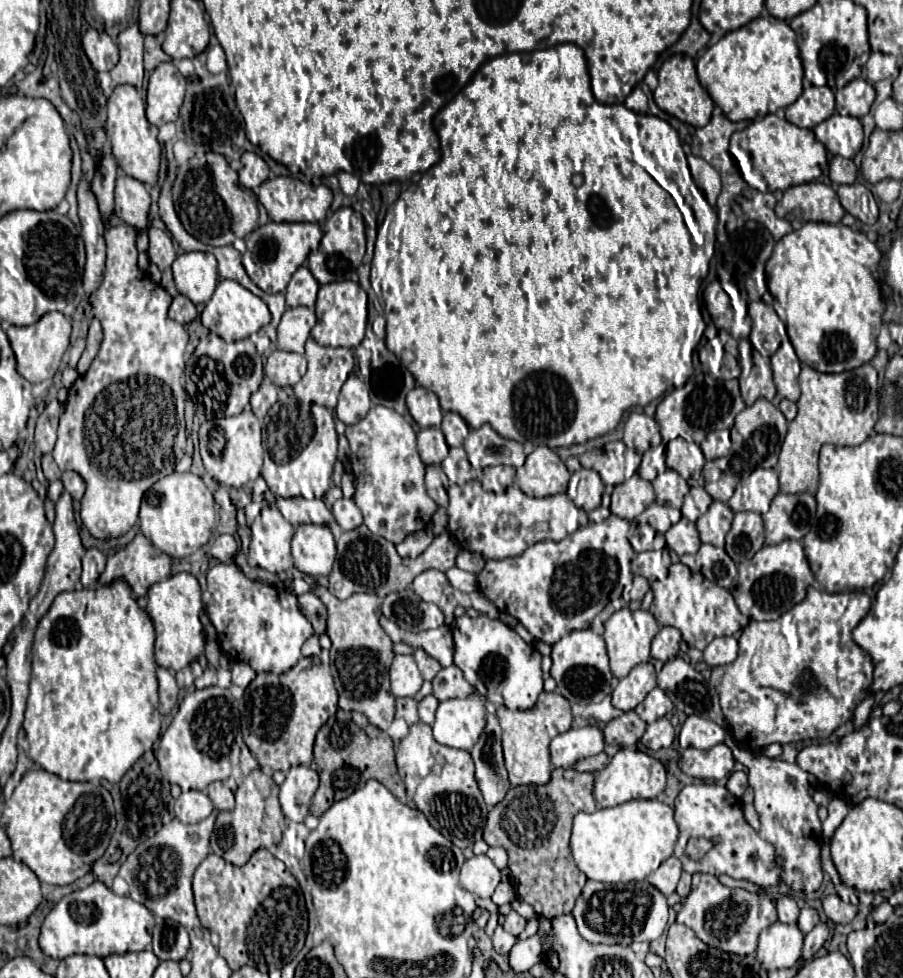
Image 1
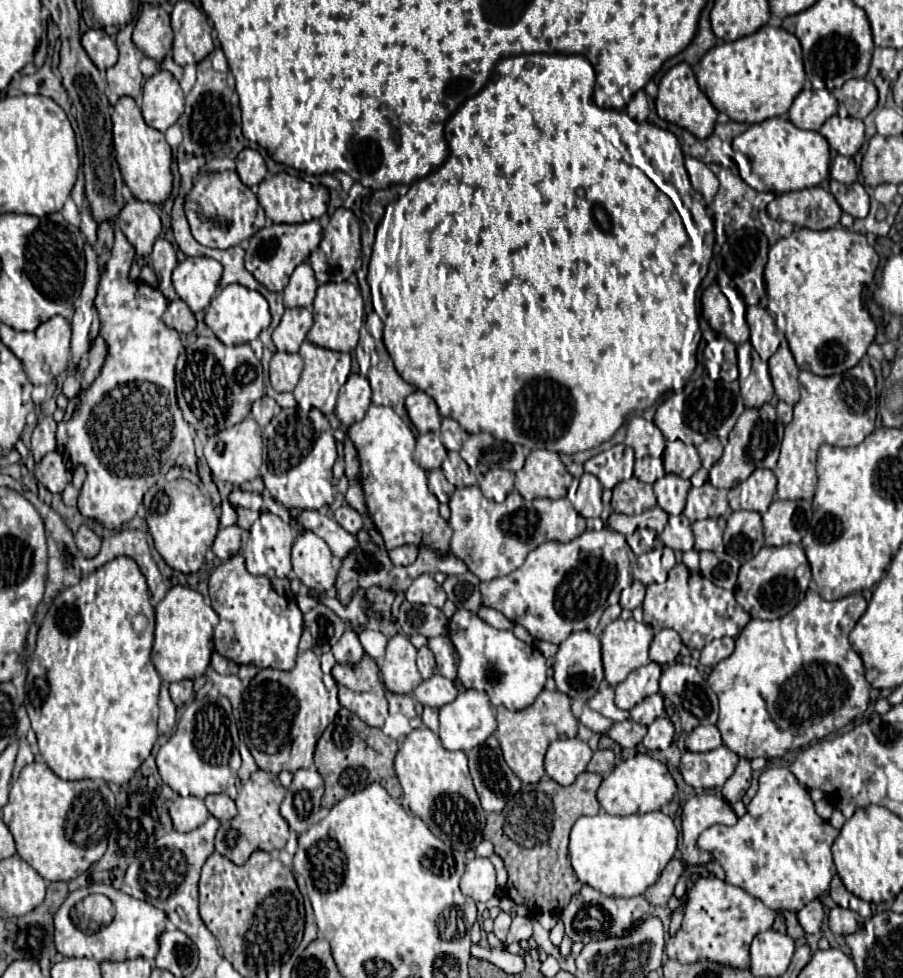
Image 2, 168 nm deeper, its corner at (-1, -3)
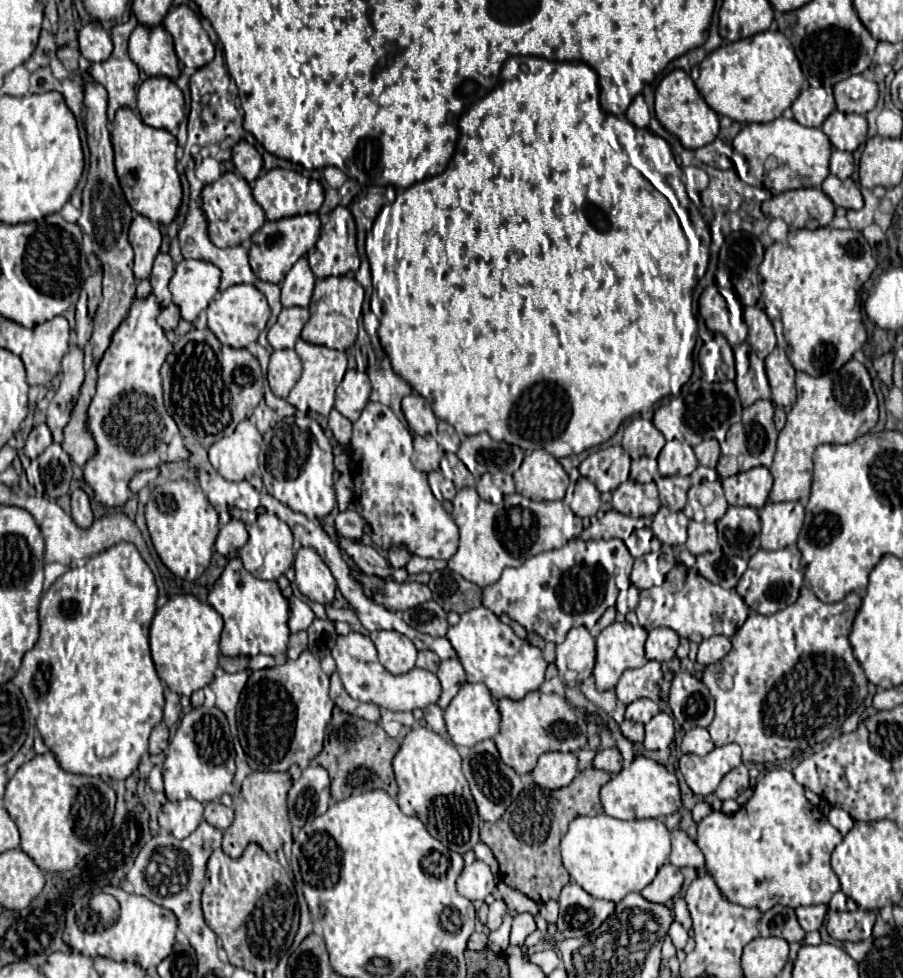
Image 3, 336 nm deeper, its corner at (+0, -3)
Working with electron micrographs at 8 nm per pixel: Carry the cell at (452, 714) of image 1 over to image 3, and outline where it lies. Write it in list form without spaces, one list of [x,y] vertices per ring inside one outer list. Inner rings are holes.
[[[464,684],[460,692],[452,698],[450,706],[444,712],[448,736],[456,746],[474,746],[482,740],[494,738],[500,728],[500,712],[496,700],[492,698],[490,690],[484,684]]]

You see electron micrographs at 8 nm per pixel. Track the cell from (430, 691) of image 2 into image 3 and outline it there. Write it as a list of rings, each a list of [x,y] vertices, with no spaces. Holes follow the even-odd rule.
[[[350,632],[346,636],[338,636],[336,646],[332,648],[332,658],[336,660],[336,672],[340,674],[340,680],[346,688],[346,692],[360,702],[374,702],[380,708],[392,710],[392,712],[406,712],[416,708],[426,708],[428,704],[438,702],[440,698],[440,682],[434,672],[428,672],[424,668],[412,668],[406,674],[390,674],[380,662],[374,648],[374,642],[366,634]]]

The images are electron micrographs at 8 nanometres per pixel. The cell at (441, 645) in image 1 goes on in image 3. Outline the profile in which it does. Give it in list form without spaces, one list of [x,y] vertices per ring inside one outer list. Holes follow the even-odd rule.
[[[454,658],[454,660],[442,660],[440,668],[438,668],[438,680],[442,684],[442,694],[438,700],[438,706],[442,710],[446,710],[446,706],[450,704],[450,700],[458,694],[458,690],[468,682],[466,680],[466,672],[462,668],[462,664]]]

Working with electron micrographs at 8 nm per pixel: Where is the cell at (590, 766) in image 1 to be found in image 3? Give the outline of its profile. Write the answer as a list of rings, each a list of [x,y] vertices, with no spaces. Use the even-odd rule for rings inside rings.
[[[608,748],[608,750],[598,750],[594,758],[594,768],[604,770],[608,774],[618,774],[622,770],[622,756],[618,748]]]

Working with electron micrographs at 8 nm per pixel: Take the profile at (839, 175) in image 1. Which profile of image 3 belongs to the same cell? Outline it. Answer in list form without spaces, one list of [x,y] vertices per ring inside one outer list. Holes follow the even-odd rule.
[[[832,150],[832,158],[830,158],[830,172],[834,176],[838,176],[840,180],[848,178],[854,170],[852,164],[852,154],[850,152],[842,152],[842,150]]]

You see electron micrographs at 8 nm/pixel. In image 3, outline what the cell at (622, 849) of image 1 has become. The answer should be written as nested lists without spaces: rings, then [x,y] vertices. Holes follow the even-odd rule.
[[[608,814],[578,816],[560,842],[562,864],[570,878],[590,896],[620,902],[630,892],[642,892],[670,854],[670,830],[658,818],[618,820]]]

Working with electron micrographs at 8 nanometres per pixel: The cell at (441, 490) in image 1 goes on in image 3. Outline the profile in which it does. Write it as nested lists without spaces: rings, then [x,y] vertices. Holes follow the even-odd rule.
[[[440,470],[432,471],[428,474],[428,483],[432,490],[432,493],[439,501],[446,501],[446,498],[442,496],[442,490],[440,490],[440,486],[442,486],[442,482],[444,482],[442,473]]]

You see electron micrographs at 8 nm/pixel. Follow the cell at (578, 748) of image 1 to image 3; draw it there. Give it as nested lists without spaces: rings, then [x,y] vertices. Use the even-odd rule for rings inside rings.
[[[546,752],[538,758],[538,764],[532,768],[530,778],[534,784],[548,790],[564,788],[578,774],[576,762],[578,758],[572,752]]]

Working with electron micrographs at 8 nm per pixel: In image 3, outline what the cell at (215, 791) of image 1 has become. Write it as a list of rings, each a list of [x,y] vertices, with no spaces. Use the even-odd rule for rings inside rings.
[[[206,802],[204,804],[204,818],[214,828],[226,830],[234,820],[234,812],[232,812],[232,808],[228,808],[228,806],[220,804],[220,802]]]

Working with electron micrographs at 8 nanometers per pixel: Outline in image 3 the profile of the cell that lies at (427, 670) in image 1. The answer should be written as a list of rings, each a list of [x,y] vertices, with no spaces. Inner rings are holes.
[[[420,650],[418,652],[418,660],[416,660],[418,668],[426,668],[430,672],[436,672],[438,664],[440,664],[440,658],[432,650]]]

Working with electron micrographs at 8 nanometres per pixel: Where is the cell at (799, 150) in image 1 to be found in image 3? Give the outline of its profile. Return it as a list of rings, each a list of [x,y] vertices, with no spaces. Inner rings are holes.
[[[776,118],[768,124],[746,124],[744,130],[732,141],[734,154],[731,157],[739,178],[751,186],[784,192],[802,186],[820,186],[822,180],[830,174],[828,162],[832,144],[820,128],[806,128],[796,120]],[[796,176],[806,176],[806,182],[800,182]]]

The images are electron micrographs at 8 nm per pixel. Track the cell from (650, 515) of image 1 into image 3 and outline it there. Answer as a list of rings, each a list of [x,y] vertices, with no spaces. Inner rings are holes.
[[[610,510],[610,512],[604,514],[604,518],[592,518],[590,526],[584,529],[584,532],[580,534],[580,538],[582,540],[610,540],[611,538],[626,540],[632,534],[634,528],[650,527],[652,520],[653,516],[634,520],[632,516],[626,516],[626,514],[620,514],[616,510]]]

